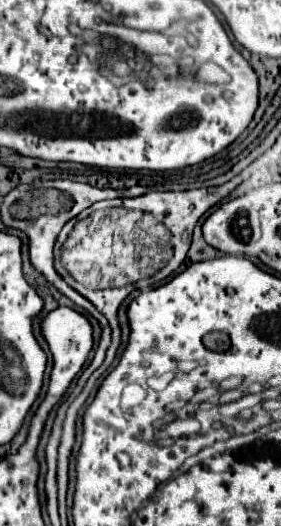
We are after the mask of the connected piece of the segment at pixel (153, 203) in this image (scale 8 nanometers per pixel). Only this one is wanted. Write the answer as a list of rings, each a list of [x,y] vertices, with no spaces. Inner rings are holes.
[[[236,177],[220,187],[210,187],[210,189],[192,189],[192,191],[168,191],[168,193],[146,193],[142,197],[132,197],[132,199],[122,199],[124,207],[126,209],[140,209],[140,211],[146,211],[146,213],[152,213],[156,217],[158,223],[164,223],[164,227],[170,231],[170,241],[172,241],[172,247],[174,247],[174,255],[172,259],[166,263],[164,267],[164,277],[168,277],[172,271],[176,271],[180,267],[180,263],[184,261],[188,249],[190,249],[190,239],[192,239],[192,229],[194,225],[198,223],[198,219],[212,207],[216,205],[218,201],[222,201],[224,197],[228,197],[234,187],[240,183],[242,179]]]

